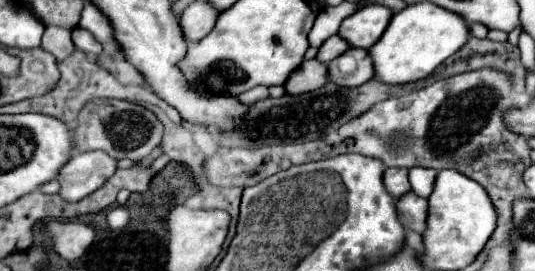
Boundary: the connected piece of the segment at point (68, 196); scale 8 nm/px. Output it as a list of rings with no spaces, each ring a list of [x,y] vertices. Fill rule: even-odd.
[[[104,151],[72,155],[72,159],[60,169],[56,177],[60,183],[58,195],[68,203],[76,203],[104,185],[112,173],[116,173],[116,159]]]

